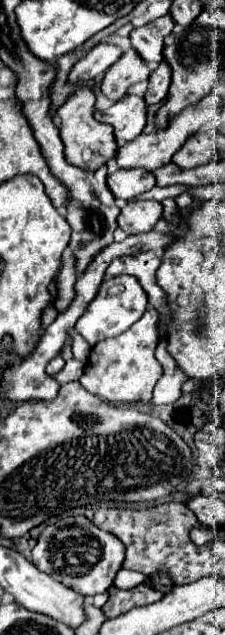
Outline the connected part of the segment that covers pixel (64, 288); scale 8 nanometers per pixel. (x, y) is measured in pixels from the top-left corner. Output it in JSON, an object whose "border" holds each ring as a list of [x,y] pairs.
{"border":[[[68,256],[68,260],[64,260],[62,270],[58,274],[56,286],[58,286],[58,298],[56,298],[56,310],[58,314],[66,312],[68,306],[74,300],[74,282],[76,282],[76,272],[74,272],[74,258]]]}

